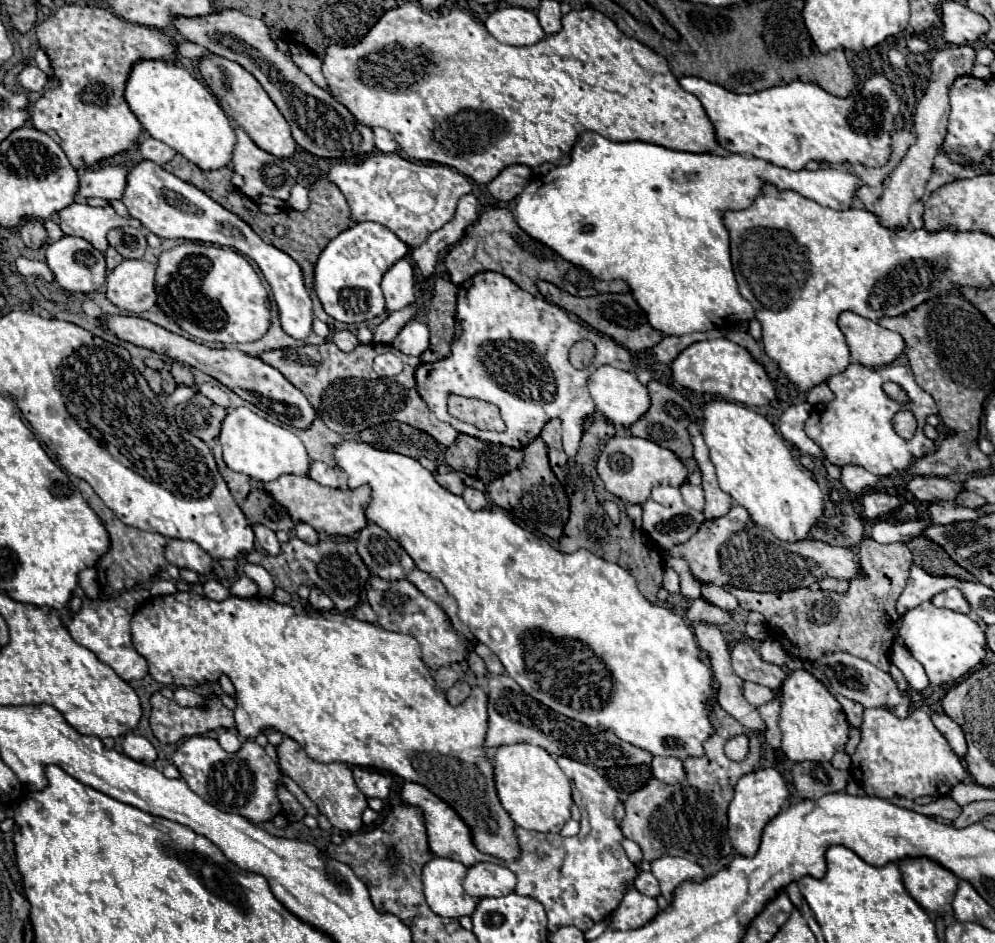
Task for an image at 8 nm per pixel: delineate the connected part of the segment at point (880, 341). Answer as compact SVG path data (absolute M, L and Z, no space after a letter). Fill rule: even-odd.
M844 311L840 315L838 327L848 341L852 361L866 367L888 365L904 351L904 339L898 333L852 311Z

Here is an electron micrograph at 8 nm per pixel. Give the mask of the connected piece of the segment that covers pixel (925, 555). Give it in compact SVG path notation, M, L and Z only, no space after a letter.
M918 535L912 541L908 541L908 547L914 555L914 565L922 567L924 571L928 571L932 575L952 575L958 579L976 581L976 577L972 573L962 569L958 563L954 563L950 559L950 555L938 543L926 539L924 535Z

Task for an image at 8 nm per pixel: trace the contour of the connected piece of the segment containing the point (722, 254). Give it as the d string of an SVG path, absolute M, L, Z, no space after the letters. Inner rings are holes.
M584 131L576 145L572 147L572 157L568 165L558 165L552 171L548 171L546 175L532 179L530 185L526 185L526 189L518 195L516 201L516 221L518 225L536 241L548 245L550 249L554 249L560 257L564 257L566 261L584 267L586 271L590 271L594 277L602 279L602 281L612 281L612 279L624 279L630 285L630 291L634 295L634 299L638 301L638 305L642 305L642 311L646 313L650 325L654 329L658 329L662 335L688 335L694 331L708 331L714 327L732 327L738 325L742 321L750 321L754 319L754 307L740 295L738 291L738 283L732 271L732 263L730 263L730 237L728 237L728 229L722 221L722 215L730 209L738 211L738 209L746 209L754 203L756 197L760 197L764 193L764 185L774 185L778 191L796 191L806 199L816 201L818 205L824 207L832 207L832 209L848 209L852 205L852 197L854 191L858 189L858 179L854 175L848 175L844 171L832 169L832 167L822 167L816 171L808 171L808 169L800 169L800 171L790 171L778 165L772 165L768 161L762 161L758 157L748 157L748 155L736 155L730 153L726 157L716 155L716 153L688 153L688 151L674 151L674 149L666 149L662 145L656 143L646 143L646 141L626 141L626 143L616 143L610 141L594 131ZM584 225L590 225L592 231L584 231Z

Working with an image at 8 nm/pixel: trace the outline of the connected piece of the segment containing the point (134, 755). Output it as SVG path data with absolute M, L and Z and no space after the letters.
M128 733L122 741L122 751L124 755L128 755L134 761L140 763L152 763L156 759L156 749L152 747L152 743L136 733Z

